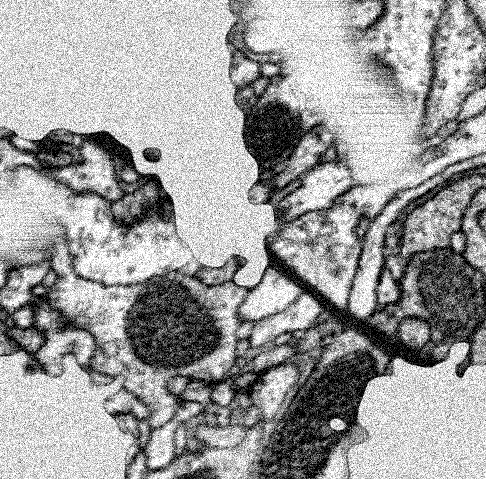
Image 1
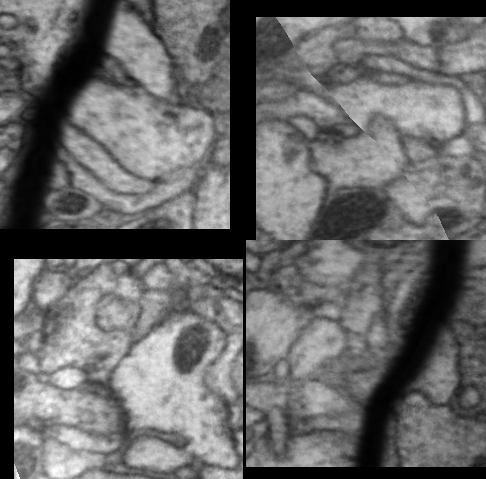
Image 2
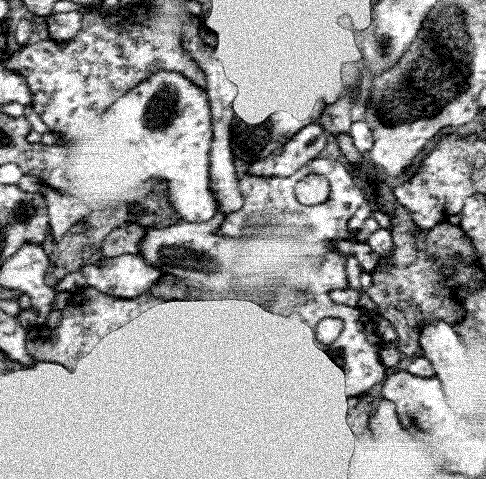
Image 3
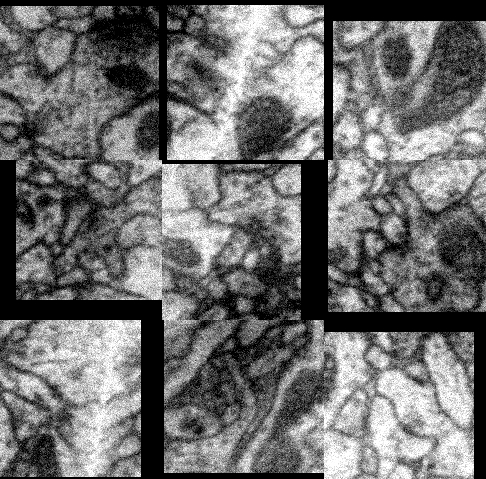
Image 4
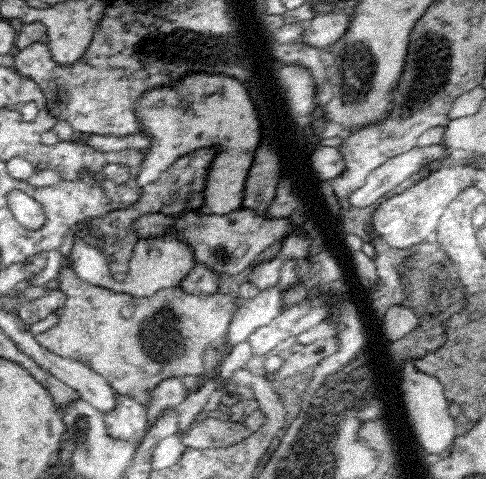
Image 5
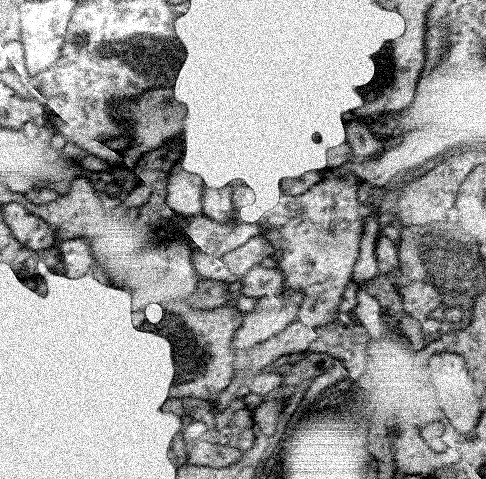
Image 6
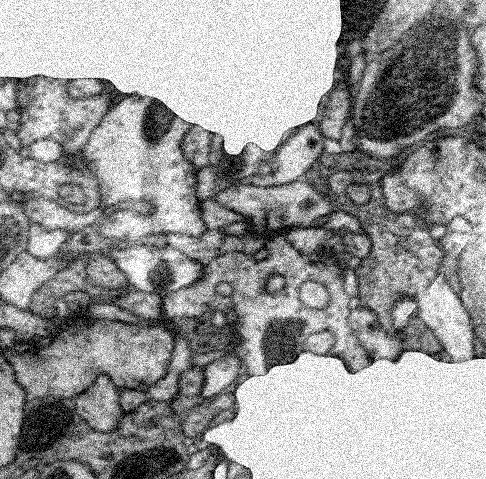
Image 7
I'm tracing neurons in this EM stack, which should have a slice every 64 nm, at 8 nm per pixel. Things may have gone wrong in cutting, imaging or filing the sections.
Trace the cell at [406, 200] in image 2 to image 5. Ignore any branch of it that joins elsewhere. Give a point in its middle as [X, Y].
[127, 424]

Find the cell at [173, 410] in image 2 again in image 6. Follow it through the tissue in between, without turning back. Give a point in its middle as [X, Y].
[162, 114]

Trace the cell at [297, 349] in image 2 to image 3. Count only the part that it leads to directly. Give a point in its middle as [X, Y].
[309, 142]

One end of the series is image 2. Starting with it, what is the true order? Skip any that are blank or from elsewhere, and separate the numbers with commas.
2, 7, 3, 4, 5, 6, 1

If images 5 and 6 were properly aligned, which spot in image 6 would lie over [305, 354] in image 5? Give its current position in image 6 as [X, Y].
[294, 374]

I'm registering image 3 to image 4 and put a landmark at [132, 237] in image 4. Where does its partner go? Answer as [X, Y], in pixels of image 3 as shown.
[120, 243]

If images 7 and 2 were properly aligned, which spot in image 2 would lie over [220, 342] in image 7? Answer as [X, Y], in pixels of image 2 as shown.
[8, 75]

